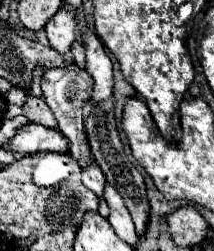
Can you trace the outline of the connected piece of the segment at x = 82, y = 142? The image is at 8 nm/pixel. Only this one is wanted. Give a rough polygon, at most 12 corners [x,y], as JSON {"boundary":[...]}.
{"boundary":[[77,65],[49,69],[43,97],[81,169],[93,163],[81,107],[93,79]]}

